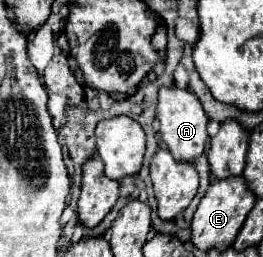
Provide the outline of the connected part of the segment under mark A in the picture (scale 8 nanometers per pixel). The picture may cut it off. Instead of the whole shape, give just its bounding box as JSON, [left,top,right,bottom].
[157,87,207,161]

